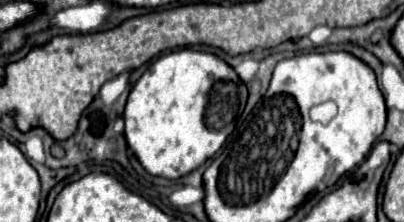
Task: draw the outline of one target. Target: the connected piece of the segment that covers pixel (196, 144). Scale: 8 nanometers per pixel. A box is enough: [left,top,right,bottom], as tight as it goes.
[124,49,248,179]

